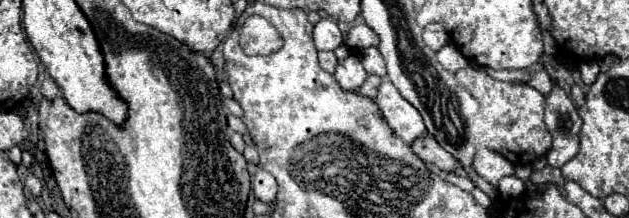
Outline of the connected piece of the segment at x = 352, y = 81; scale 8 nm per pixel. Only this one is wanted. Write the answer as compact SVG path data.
M349 56L345 58L343 62L337 64L337 70L335 70L335 78L337 82L345 88L345 90L351 90L351 92L357 92L361 88L361 84L367 80L367 72L361 64L361 60L357 56Z

